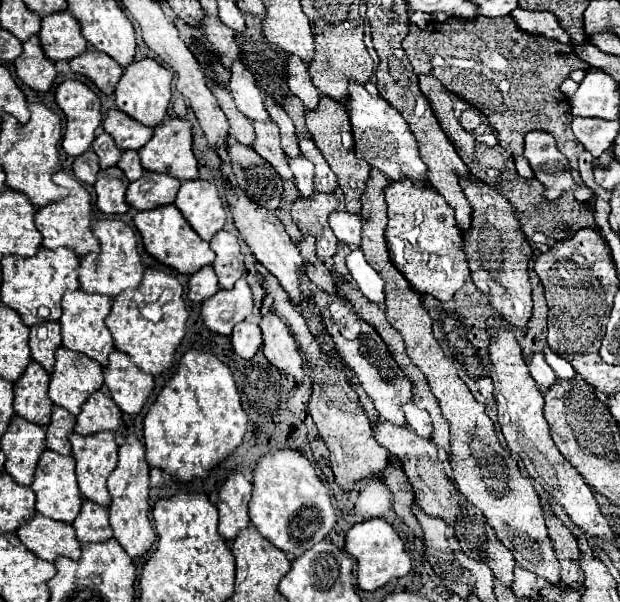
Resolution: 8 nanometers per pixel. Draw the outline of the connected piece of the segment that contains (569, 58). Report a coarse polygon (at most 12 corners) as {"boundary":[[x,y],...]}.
{"boundary":[[511,16],[411,24],[403,50],[523,154],[585,148],[559,90],[589,68]]}

